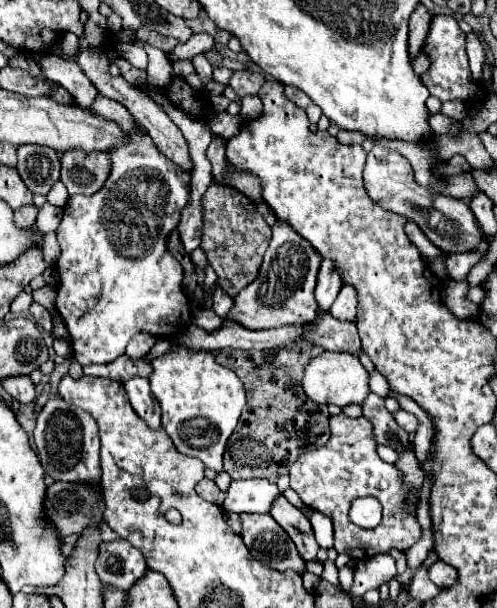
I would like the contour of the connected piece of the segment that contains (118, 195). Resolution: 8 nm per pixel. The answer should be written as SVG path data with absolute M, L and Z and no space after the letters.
M99 95L91 105L91 111L121 123L131 141L109 151L113 169L101 191L91 197L69 197L67 205L63 207L61 225L57 229L61 255L55 265L59 273L55 307L65 321L69 335L73 337L75 359L81 365L109 363L117 359L125 353L125 347L135 333L145 331L157 337L175 335L183 333L189 327L189 321L192 321L190 300L182 284L183 267L167 251L167 237L177 227L181 211L189 199L191 177L185 175L177 165L169 163L169 159L157 151L153 139L149 139L149 135L137 127L121 103Z

